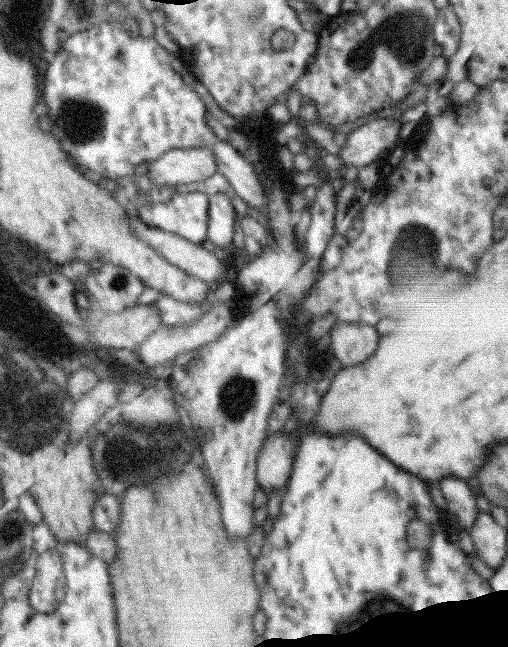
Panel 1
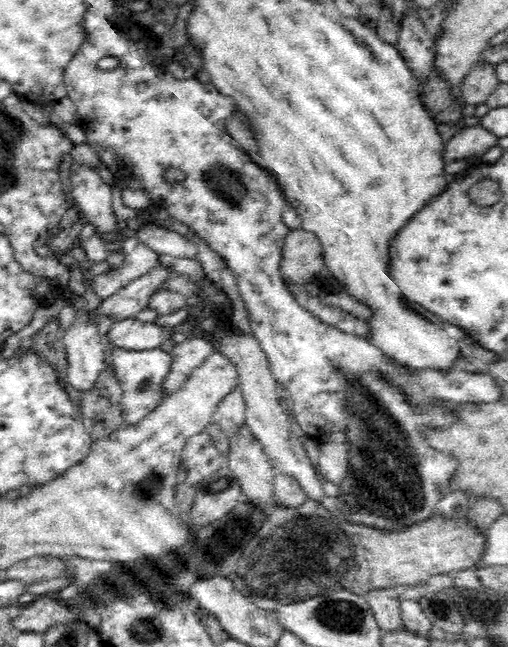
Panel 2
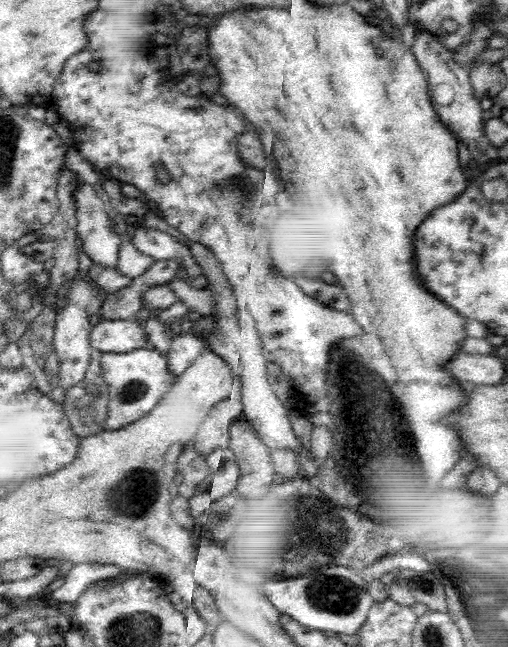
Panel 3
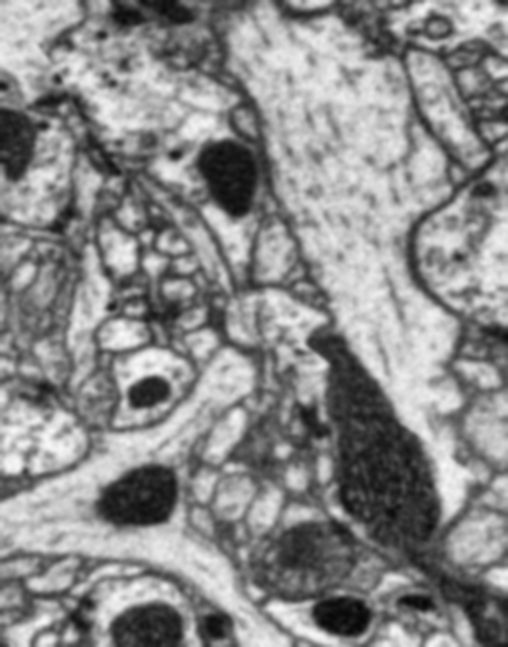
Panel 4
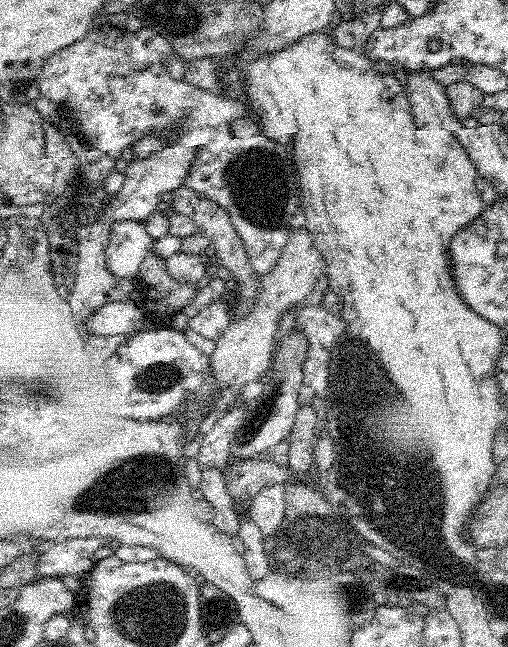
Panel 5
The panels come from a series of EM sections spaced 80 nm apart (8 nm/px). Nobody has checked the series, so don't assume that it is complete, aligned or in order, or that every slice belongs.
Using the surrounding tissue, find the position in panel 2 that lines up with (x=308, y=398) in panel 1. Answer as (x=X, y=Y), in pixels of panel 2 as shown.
(x=354, y=301)

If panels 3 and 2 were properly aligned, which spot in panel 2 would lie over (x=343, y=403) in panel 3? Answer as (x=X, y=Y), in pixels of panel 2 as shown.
(x=350, y=423)

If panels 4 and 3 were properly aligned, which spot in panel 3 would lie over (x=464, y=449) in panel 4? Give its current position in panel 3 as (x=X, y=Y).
(x=478, y=449)

